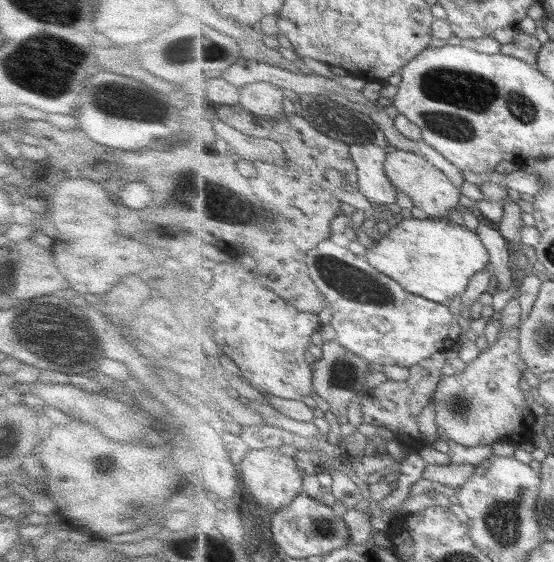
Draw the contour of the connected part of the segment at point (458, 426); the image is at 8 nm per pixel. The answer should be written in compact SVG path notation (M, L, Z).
M516 262L512 269L514 280L519 286L518 293L513 297L502 313L502 327L500 328L499 338L496 343L489 344L487 349L481 351L481 356L477 360L466 363L463 373L445 375L439 384L431 407L436 410L436 426L438 430L443 430L449 440L469 447L483 445L496 445L499 442L509 441L517 443L531 442L535 436L535 423L537 423L537 411L532 409L532 399L526 396L525 388L522 388L522 381L525 380L525 372L529 367L527 361L521 357L521 330L519 326L524 324L522 305L520 300L520 286L528 272L517 271Z

